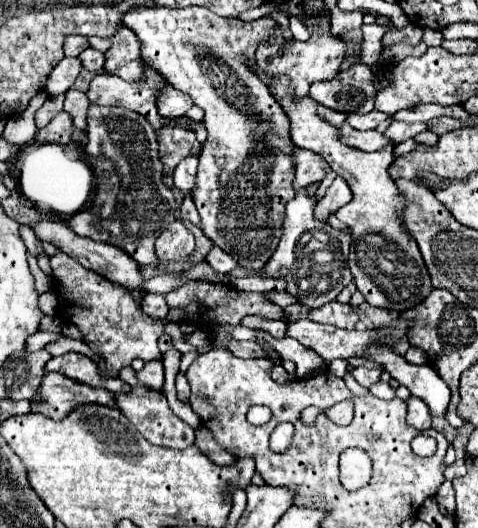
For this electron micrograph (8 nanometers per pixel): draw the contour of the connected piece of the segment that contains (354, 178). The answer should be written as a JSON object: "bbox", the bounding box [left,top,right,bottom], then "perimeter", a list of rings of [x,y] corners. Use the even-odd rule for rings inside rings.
{"bbox":[252,62,430,310],"perimeter":[[[252,62],[254,72],[268,84],[270,92],[276,96],[276,100],[284,106],[288,118],[290,118],[290,134],[292,142],[300,148],[308,148],[316,154],[320,154],[328,166],[346,180],[346,184],[352,190],[352,202],[346,204],[336,212],[338,220],[348,224],[352,232],[350,242],[350,270],[354,274],[354,284],[364,294],[366,302],[378,308],[388,310],[408,310],[416,304],[420,304],[430,292],[430,274],[424,266],[422,254],[418,250],[416,240],[408,234],[402,222],[402,212],[406,200],[402,198],[396,182],[388,176],[388,166],[394,160],[392,146],[384,146],[376,152],[364,152],[350,146],[344,146],[336,138],[336,128],[318,118],[316,114],[316,102],[312,98],[292,98],[288,94],[288,78],[278,78],[274,82],[268,82],[266,74],[260,74],[256,62]],[[388,206],[392,206],[392,216],[388,218]]]}

